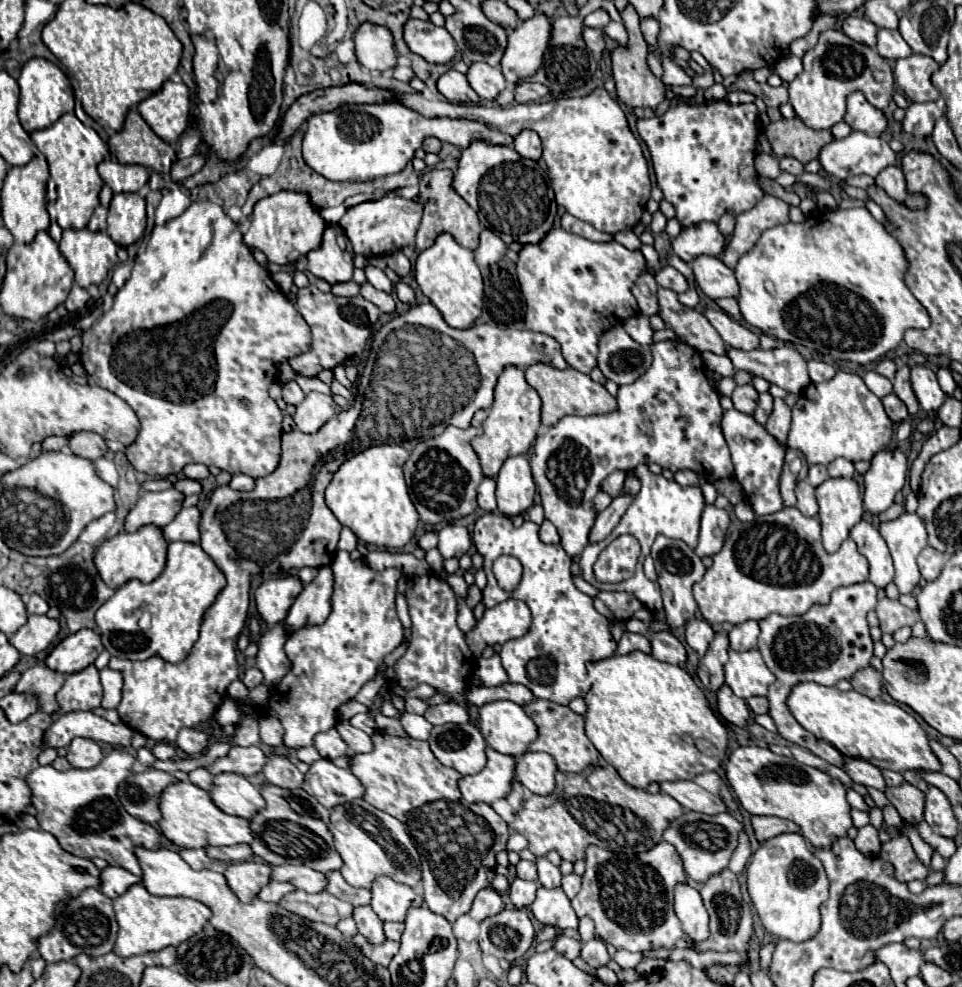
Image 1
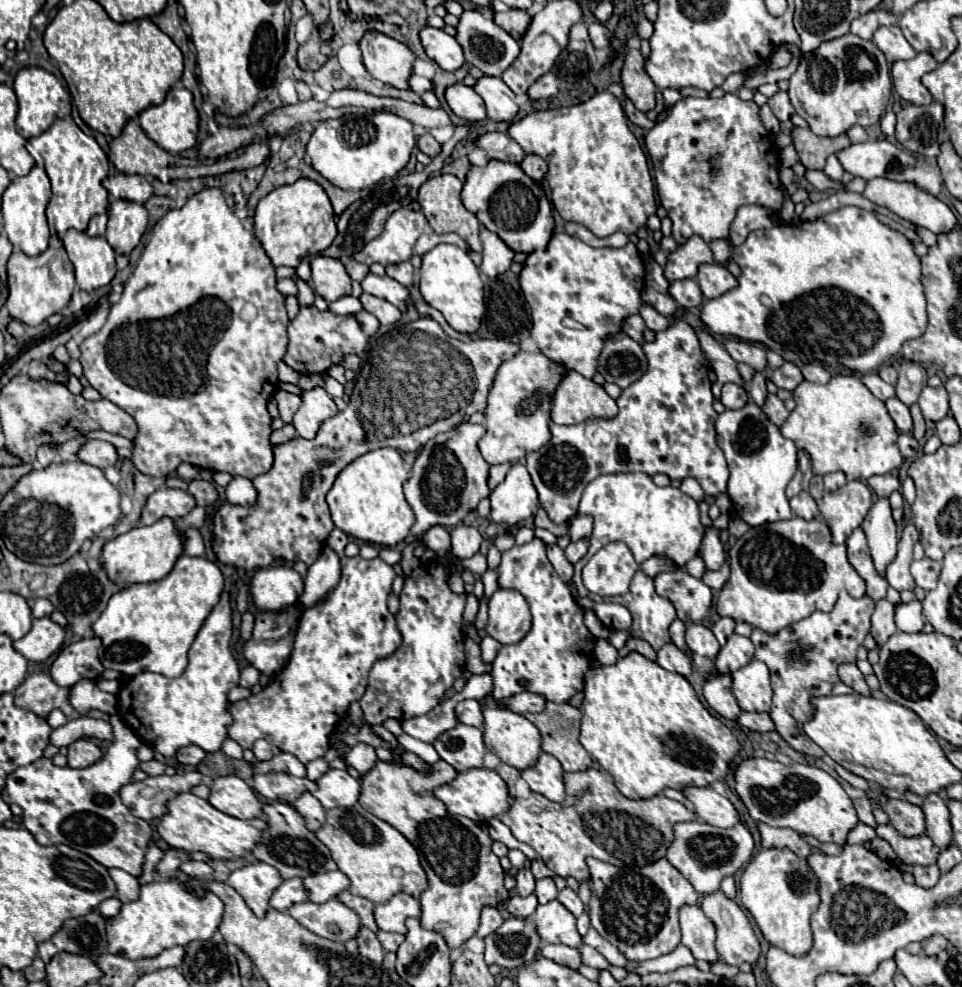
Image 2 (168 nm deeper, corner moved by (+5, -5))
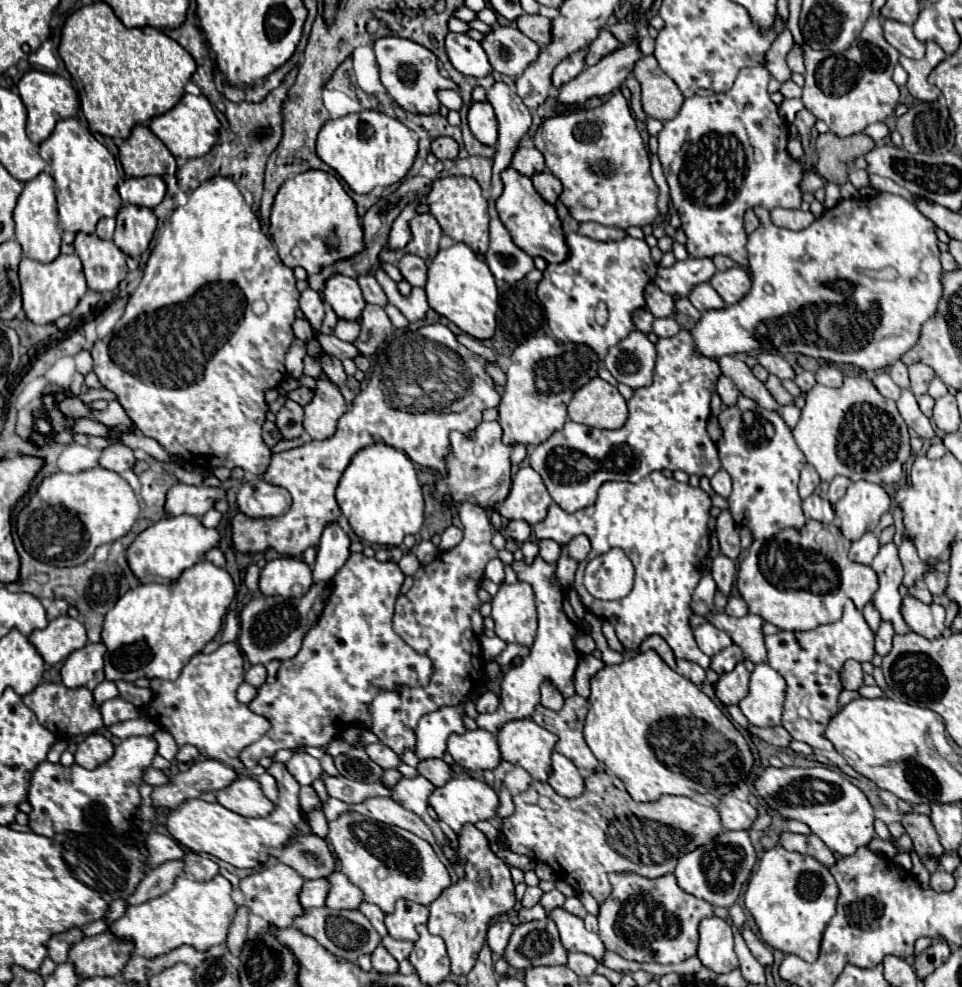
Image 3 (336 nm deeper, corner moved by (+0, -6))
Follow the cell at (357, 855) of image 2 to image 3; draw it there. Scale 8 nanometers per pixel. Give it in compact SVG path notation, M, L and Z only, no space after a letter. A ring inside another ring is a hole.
M349 810L329 822L329 840L341 860L341 870L363 890L363 900L377 904L385 914L395 908L399 898L427 906L451 886L449 870L433 846L399 826L389 826Z

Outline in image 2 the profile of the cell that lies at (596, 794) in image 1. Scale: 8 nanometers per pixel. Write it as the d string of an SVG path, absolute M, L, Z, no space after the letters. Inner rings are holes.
M586 769L580 773L564 773L566 799L554 803L540 793L526 799L514 799L508 813L500 817L512 835L538 853L538 857L560 877L574 877L578 883L590 879L586 857L600 859L618 867L642 867L666 857L666 849L674 839L674 825L680 821L696 821L698 815L682 803L664 795L652 799L626 799L614 785L610 773Z

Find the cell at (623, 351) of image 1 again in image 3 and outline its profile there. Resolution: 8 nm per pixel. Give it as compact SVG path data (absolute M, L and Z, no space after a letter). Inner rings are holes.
M633 330L625 340L607 352L605 366L617 382L627 384L633 390L649 386L653 382L655 346L645 334Z

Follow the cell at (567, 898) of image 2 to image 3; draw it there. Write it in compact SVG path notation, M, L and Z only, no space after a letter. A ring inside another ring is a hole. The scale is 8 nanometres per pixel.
M577 896L567 898L567 900L565 900L565 904L563 904L563 908L565 908L567 912L571 912L571 914L579 916L579 918L585 918L585 916L587 916L587 910L585 910L585 906L581 904L581 900L579 900Z

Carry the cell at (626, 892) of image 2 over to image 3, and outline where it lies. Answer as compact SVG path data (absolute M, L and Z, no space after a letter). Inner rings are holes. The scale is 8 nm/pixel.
M613 872L607 878L613 890L599 906L599 938L607 950L617 952L625 960L659 964L679 964L695 956L697 926L703 918L713 916L709 902L681 890L673 874L643 878L631 872Z

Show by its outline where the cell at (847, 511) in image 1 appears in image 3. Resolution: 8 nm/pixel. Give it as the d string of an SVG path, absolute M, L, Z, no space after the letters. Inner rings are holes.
M853 482L845 496L833 506L839 528L847 540L859 540L865 532L873 532L883 512L891 506L889 494L873 482Z

